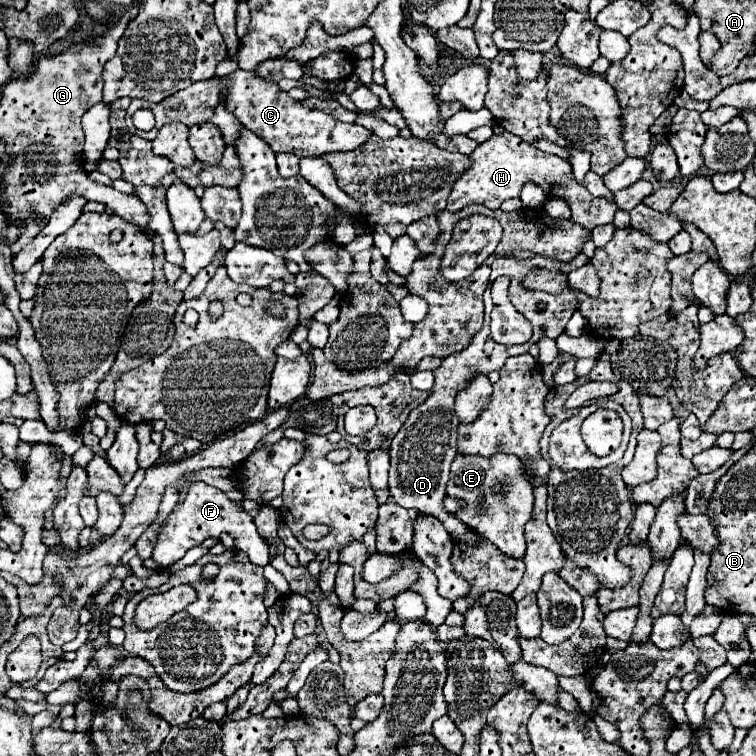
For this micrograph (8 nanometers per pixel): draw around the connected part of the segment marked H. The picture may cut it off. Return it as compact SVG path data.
M509 132L493 134L487 142L475 148L475 152L471 154L471 168L467 168L463 176L455 182L449 202L447 202L447 210L455 214L469 204L483 204L489 210L497 210L503 200L517 198L527 180L533 180L535 184L539 184L551 198L553 196L567 198L571 212L573 212L571 220L581 224L583 228L593 230L595 226L613 222L613 216L617 212L615 202L609 202L607 198L595 198L593 194L589 194L585 186L581 186L575 180L571 172L571 164L565 158L545 154Z

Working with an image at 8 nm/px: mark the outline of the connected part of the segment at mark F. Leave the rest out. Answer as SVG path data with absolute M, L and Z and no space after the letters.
M203 482L193 484L187 490L185 500L179 502L173 508L173 514L169 514L169 518L163 522L163 530L159 532L159 538L157 538L157 544L155 544L151 558L161 568L169 568L175 562L179 562L189 548L199 546L205 538L221 536L221 532L231 532L235 536L237 550L243 550L251 558L253 564L257 564L257 566L269 564L269 548L267 548L265 540L257 534L253 518L241 506L233 504L221 490L207 486Z

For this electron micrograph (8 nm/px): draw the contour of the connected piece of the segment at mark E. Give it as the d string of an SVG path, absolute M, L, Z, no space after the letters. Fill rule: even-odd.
M457 454L451 464L451 478L447 484L447 496L461 498L467 506L457 512L457 516L473 528L479 536L491 540L503 554L513 558L523 558L525 554L525 538L523 526L531 518L533 512L533 484L521 474L521 462L509 454L495 454L491 458L471 458ZM503 486L507 492L495 494L493 490ZM485 502L485 512L483 512Z

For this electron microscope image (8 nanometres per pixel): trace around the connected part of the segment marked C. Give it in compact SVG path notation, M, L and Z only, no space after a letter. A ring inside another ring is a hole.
M235 70L227 78L221 78L221 82L229 82L229 90L225 94L227 110L233 112L253 134L263 138L275 154L291 152L299 158L313 158L327 152L349 152L363 146L367 138L373 136L373 132L363 126L345 124L335 120L327 112L301 106L297 100L289 98L289 94L283 92L275 82L267 82L255 72Z

